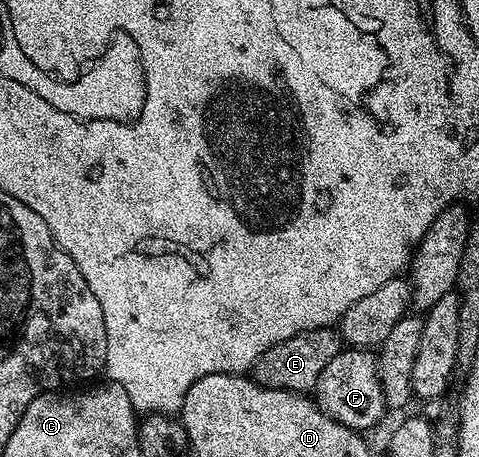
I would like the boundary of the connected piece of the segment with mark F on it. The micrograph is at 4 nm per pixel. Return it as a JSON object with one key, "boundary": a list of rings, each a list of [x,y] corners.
{"boundary":[[[362,347],[340,351],[337,357],[329,361],[329,365],[325,365],[325,369],[321,369],[313,398],[330,419],[343,423],[346,427],[364,429],[363,427],[381,422],[383,414],[388,414],[389,408],[381,389],[376,352]]]}

